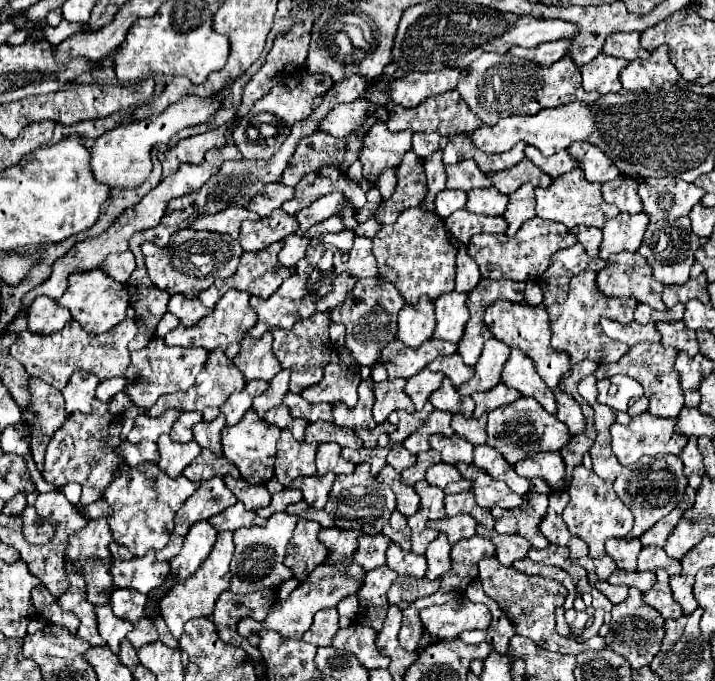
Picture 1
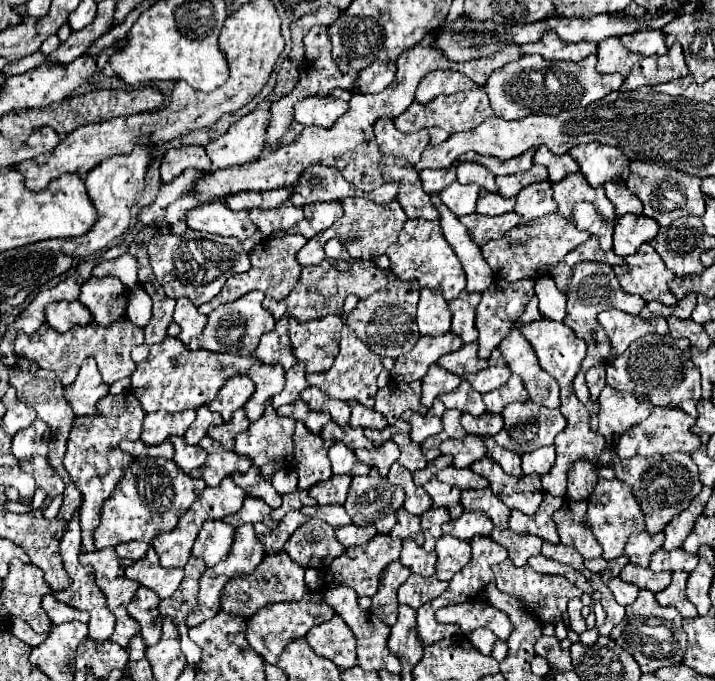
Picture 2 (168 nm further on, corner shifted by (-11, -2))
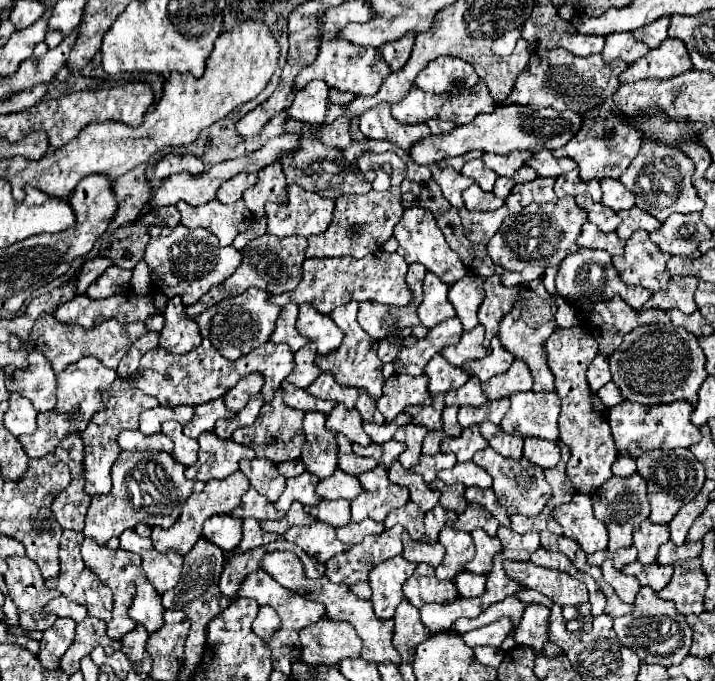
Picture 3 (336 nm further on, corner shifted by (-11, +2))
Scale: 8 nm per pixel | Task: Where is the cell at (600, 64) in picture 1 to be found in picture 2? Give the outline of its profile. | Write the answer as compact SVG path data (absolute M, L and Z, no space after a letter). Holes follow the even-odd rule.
M609 37L599 43L597 51L597 71L599 73L621 73L623 77L631 71L633 63L641 61L643 55L627 51L619 37Z

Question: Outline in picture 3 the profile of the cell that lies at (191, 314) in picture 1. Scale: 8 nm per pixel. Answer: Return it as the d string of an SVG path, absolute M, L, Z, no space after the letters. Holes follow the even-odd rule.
M179 297L169 299L163 317L165 317L165 327L161 329L159 347L165 347L175 355L189 353L191 349L199 347L201 335L197 321L185 313L185 305L181 303Z

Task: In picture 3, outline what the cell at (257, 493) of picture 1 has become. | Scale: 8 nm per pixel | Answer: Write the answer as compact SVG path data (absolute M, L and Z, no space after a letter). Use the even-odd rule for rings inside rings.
M243 459L239 463L241 473L251 481L251 487L255 491L259 491L261 495L265 495L271 503L275 503L279 499L279 495L283 493L285 487L285 477L277 473L275 463L271 463L269 459Z

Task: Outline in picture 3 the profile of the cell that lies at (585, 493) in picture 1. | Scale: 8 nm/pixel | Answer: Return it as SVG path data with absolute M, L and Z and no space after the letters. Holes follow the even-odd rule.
M635 473L631 477L611 477L607 483L603 483L603 487L599 487L599 491L595 491L591 495L593 501L593 511L595 517L599 521L605 523L607 531L609 531L609 551L617 551L621 547L629 547L631 535L635 529L639 529L641 521L645 521L649 517L649 503L647 503L647 491L645 491L645 479Z

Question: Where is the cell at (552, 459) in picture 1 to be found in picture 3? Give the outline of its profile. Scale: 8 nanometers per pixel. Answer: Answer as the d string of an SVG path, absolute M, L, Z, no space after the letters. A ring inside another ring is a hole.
M525 439L523 457L543 469L555 467L561 459L559 443L557 441L543 441L543 439Z

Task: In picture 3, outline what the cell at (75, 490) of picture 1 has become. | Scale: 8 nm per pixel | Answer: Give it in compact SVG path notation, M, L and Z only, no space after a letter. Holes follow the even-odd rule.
M63 531L63 537L61 537L61 549L59 549L59 561L61 561L61 573L59 577L55 579L49 579L47 581L47 587L49 589L57 589L61 591L69 601L75 601L83 607L87 607L89 615L109 623L111 621L111 609L113 609L113 597L111 597L111 591L107 589L107 585L103 585L99 581L99 577L89 569L85 567L81 555L79 555L79 547L83 543L83 533L81 531Z

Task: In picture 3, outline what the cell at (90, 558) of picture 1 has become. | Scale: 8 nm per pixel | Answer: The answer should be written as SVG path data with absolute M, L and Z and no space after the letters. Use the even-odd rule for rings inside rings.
M117 377L111 387L107 391L103 391L103 403L105 409L95 413L89 421L89 425L85 427L85 431L81 431L81 439L85 445L85 453L83 453L83 477L85 477L85 493L87 495L107 495L111 491L111 467L117 461L121 447L117 443L117 435L123 429L137 429L139 427L139 415L145 409L153 409L159 405L157 399L151 399L149 395L143 395L129 379Z

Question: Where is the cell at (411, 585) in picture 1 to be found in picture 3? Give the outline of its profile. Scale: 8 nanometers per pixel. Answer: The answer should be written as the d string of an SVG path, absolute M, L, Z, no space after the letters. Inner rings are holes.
M417 565L415 573L403 585L403 595L411 605L415 605L419 609L419 607L423 607L423 603L431 603L431 601L449 603L459 593L457 593L457 587L453 585L453 581L439 581L435 577L433 567Z

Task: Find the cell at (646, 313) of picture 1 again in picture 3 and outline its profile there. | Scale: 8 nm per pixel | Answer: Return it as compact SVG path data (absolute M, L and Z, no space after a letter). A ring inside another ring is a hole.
M687 275L687 277L671 277L669 281L669 287L665 291L659 291L661 293L661 303L667 305L665 311L669 309L679 309L681 313L693 313L697 309L695 301L693 301L693 293L695 293L695 287L697 287L697 281L695 277Z

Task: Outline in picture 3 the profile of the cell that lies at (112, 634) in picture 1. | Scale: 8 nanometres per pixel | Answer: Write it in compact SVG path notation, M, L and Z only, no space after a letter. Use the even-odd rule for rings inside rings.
M85 539L83 545L81 545L81 557L85 561L85 565L101 579L101 583L105 583L111 591L113 591L113 619L111 623L107 625L107 635L111 639L121 639L123 635L127 635L137 623L133 619L129 619L127 615L127 609L131 605L131 599L135 595L135 589L139 583L145 583L147 577L143 575L143 569L141 569L141 559L139 555L131 553L131 551L123 551L123 549L109 549L107 545L99 547L95 543L91 543L91 539Z

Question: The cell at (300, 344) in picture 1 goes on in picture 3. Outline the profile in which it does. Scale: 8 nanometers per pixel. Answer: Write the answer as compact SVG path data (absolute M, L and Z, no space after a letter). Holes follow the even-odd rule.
M305 303L303 307L299 307L297 331L317 345L319 355L329 355L337 351L337 347L343 341L343 333L333 323L333 319L327 315L319 315L319 311L315 311L313 307L307 307Z

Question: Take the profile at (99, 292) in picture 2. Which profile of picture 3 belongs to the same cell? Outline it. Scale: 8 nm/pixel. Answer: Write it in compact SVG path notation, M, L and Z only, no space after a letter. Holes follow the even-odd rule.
M113 265L87 287L85 295L89 299L107 299L107 297L125 293L129 289L129 281L131 281L131 271Z

